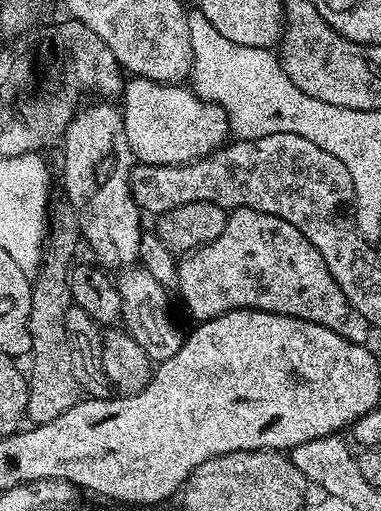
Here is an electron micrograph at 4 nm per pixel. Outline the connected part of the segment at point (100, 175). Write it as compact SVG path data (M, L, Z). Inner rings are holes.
M96 103L65 124L64 193L80 225L80 236L92 248L105 270L123 270L137 264L140 255L142 210L132 197L130 178L134 158L128 150L124 115L112 103Z

